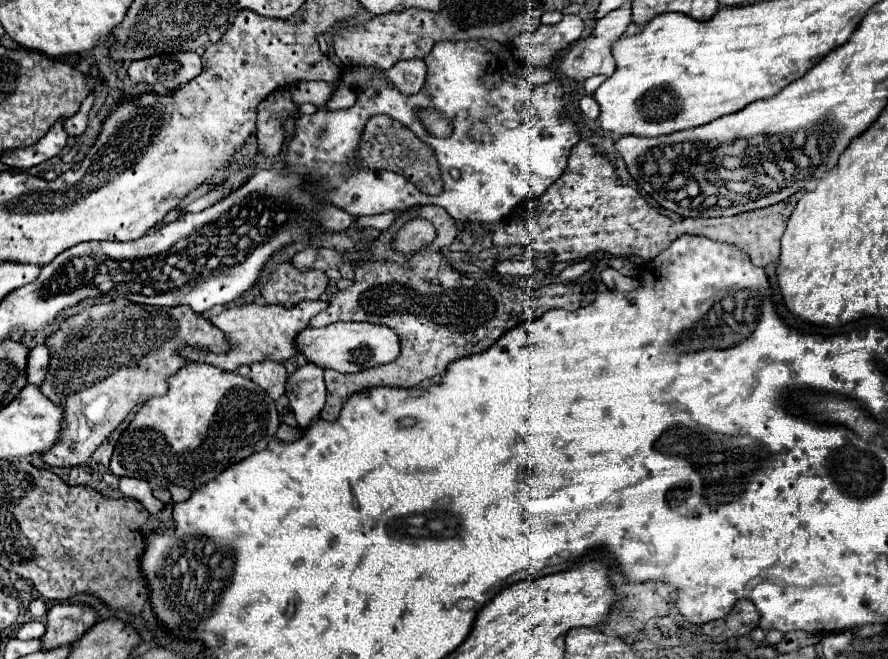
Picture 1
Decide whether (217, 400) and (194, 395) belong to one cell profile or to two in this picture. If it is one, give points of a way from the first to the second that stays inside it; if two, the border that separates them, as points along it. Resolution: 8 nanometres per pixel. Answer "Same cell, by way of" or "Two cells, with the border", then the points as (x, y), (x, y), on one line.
Same cell, by way of (206, 399)

